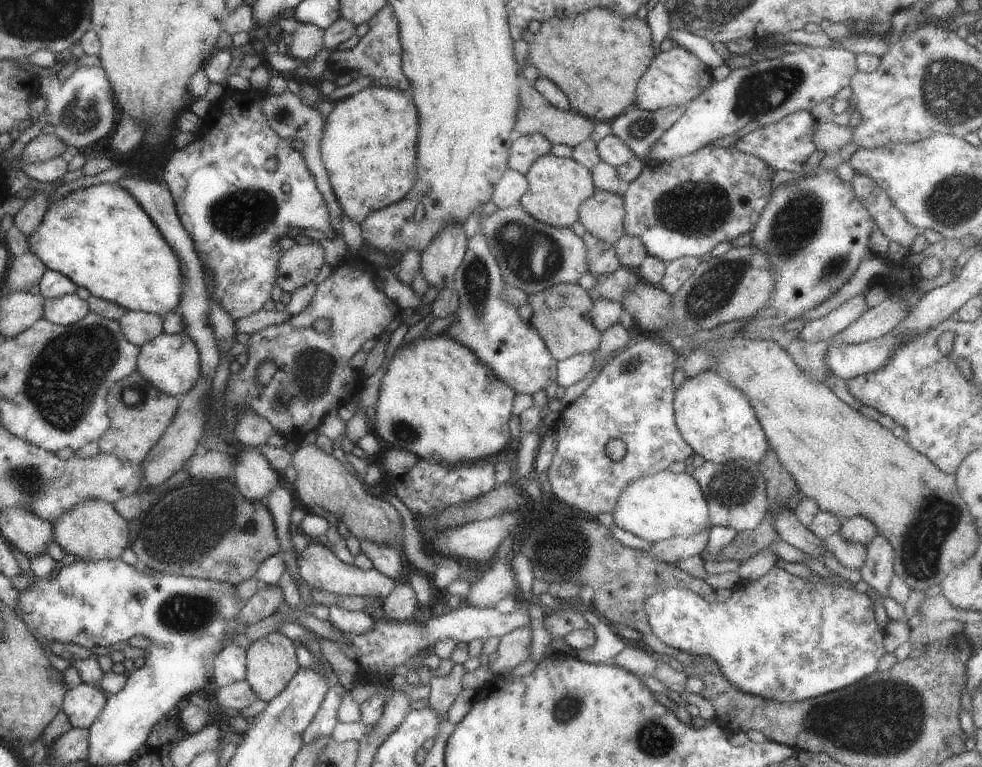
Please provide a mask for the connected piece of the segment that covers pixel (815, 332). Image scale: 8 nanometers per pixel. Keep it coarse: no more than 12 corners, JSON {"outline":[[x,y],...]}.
{"outline":[[856,295],[825,316],[807,321],[798,338],[826,341],[867,309]]}

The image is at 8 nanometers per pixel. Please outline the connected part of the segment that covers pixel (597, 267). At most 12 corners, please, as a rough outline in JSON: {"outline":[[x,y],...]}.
{"outline":[[581,236],[586,250],[586,271],[594,276],[620,266],[613,245]]}

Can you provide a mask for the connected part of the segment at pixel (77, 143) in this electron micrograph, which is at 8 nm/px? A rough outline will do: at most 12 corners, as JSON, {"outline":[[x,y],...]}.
{"outline":[[99,65],[39,78],[52,133],[79,152],[111,132]]}

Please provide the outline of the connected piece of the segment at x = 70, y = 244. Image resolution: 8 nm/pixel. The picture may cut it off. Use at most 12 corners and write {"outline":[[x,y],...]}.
{"outline":[[104,182],[51,202],[27,252],[126,311],[176,310],[177,257]]}

